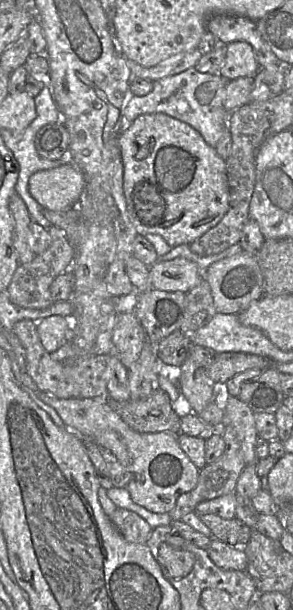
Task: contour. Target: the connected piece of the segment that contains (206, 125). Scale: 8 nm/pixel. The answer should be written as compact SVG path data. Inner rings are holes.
M192 67L176 75L167 76L153 82L153 89L145 96L130 95L123 108L123 119L127 124L138 116L152 113L165 113L189 124L204 140L216 147L228 126L230 113L224 108L227 80L222 75L201 73Z

